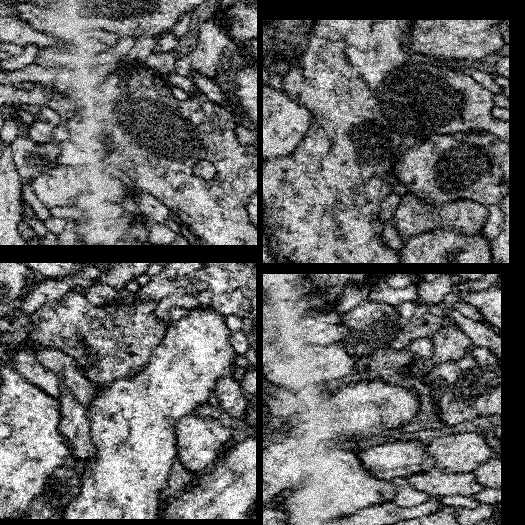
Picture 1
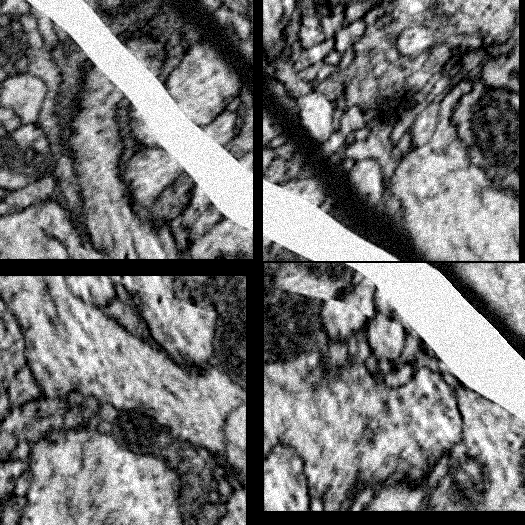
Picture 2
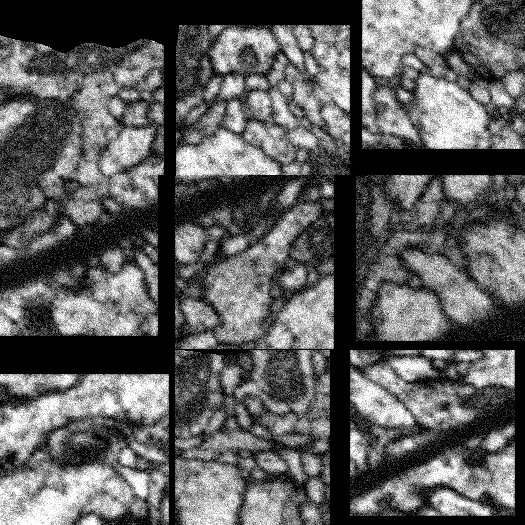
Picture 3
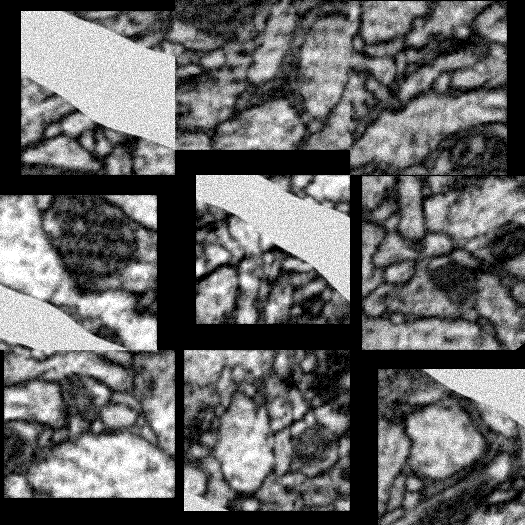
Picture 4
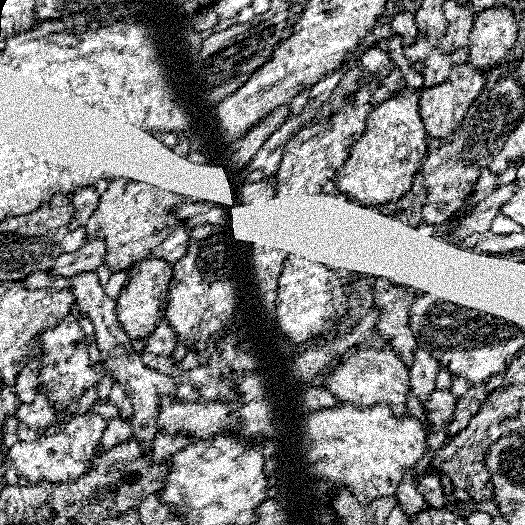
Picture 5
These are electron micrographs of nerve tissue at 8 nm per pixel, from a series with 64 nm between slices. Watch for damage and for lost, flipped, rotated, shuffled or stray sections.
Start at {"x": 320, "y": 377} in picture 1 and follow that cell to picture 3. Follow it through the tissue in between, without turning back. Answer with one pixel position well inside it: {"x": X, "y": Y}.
{"x": 133, "y": 147}

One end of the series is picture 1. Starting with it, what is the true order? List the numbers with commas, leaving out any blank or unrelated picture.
1, 2, 5, 4, 3

